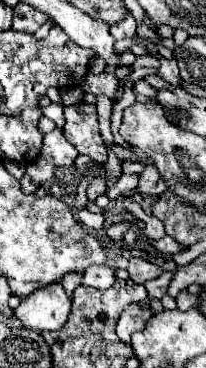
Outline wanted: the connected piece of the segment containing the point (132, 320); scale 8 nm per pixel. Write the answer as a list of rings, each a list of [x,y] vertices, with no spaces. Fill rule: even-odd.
[[[132,303],[126,311],[122,311],[120,321],[118,321],[118,327],[116,327],[116,333],[118,333],[120,341],[126,343],[126,345],[130,345],[130,335],[134,331],[142,331],[142,325],[144,325],[144,321],[150,315],[152,315],[150,309],[148,311],[142,311],[136,303]]]

